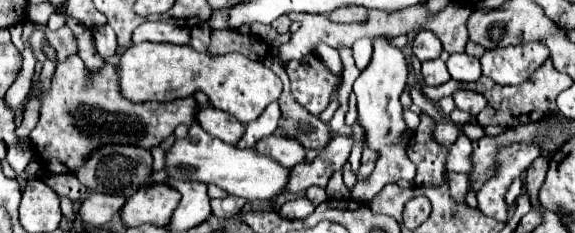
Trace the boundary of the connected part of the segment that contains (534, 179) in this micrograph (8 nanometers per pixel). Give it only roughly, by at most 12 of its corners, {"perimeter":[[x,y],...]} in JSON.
{"perimeter":[[539,156],[527,170],[527,194],[539,208],[539,188],[547,174],[547,160]]}

